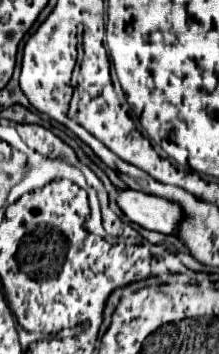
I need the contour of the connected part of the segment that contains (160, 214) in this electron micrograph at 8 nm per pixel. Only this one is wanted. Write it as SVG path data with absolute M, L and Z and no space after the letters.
M118 190L116 202L120 210L128 216L128 220L146 230L174 234L176 226L182 220L182 210L176 204L138 190Z

